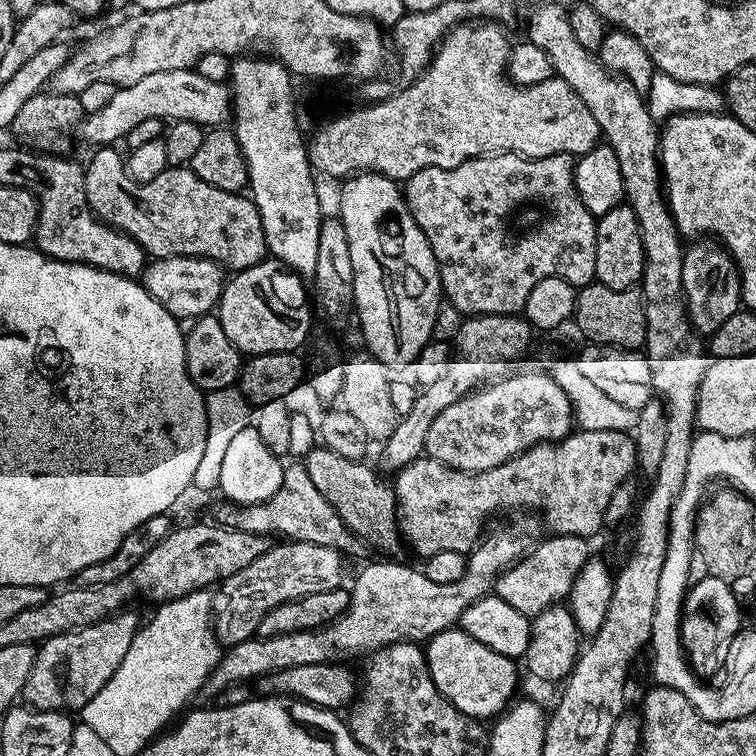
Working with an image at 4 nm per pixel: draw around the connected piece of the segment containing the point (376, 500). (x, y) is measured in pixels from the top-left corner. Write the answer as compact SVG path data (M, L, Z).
M317 446L309 450L303 457L302 463L306 474L310 474L310 482L334 506L334 510L344 519L344 525L352 531L359 540L363 540L369 549L377 548L384 552L385 557L399 557L402 537L400 534L400 518L396 515L396 490L391 483L383 484L376 477L375 467L367 468L365 461L351 461L342 458L323 446Z

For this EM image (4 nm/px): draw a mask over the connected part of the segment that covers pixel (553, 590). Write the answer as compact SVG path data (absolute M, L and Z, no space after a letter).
M552 534L547 538L549 540L542 541L540 545L537 543L525 552L522 559L501 572L494 585L495 596L502 598L502 602L507 602L509 606L514 606L518 614L529 618L537 616L550 606L567 601L582 566L590 558L589 541L585 537Z

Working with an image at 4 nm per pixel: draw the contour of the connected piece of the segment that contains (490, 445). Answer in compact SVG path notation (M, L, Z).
M520 372L517 376L513 374L505 375L503 378L497 379L495 382L489 383L487 386L481 387L475 392L469 392L463 396L458 402L454 402L450 406L446 406L446 410L442 410L442 414L438 414L438 418L434 418L434 423L430 426L430 434L426 434L426 442L424 450L427 459L437 460L451 468L457 468L463 472L481 472L482 470L490 470L494 466L502 466L502 462L506 462L510 458L514 458L518 454L522 454L527 448L533 448L536 444L550 444L554 440L564 440L572 435L574 431L574 419L572 412L572 404L570 398L566 396L562 388L558 386L554 378L547 372Z

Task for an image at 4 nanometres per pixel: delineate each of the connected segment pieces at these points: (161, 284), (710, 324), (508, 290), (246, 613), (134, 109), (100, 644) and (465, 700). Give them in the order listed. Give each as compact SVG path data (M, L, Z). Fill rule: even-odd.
M161 256L145 263L142 283L170 315L181 322L191 322L197 316L209 315L219 305L226 272L206 256Z
M708 238L697 239L685 247L682 258L682 290L684 306L688 310L688 322L700 334L716 332L718 326L726 322L726 318L742 308L740 271L727 251L721 250Z
M493 152L491 156L475 156L473 160L462 162L462 166L453 168L423 168L418 170L408 180L403 181L402 191L404 200L408 204L410 214L414 214L414 222L426 234L426 238L432 247L432 253L436 259L436 265L440 267L440 286L447 303L452 304L460 313L469 317L486 316L495 318L497 316L511 316L523 313L526 306L526 298L530 298L530 290L542 282L542 278L562 278L571 282L572 287L579 290L585 288L587 284L596 280L596 222L597 217L586 210L580 195L576 190L576 160L570 154L550 154L542 158L533 156L520 156L516 152ZM523 204L541 204L544 207L544 217L540 220L540 225L533 232L528 232L525 236L511 236L508 233L508 215L515 208L520 208Z
M280 542L270 546L262 558L254 558L246 570L238 570L215 589L212 598L214 636L221 645L231 646L243 640L253 639L259 633L262 618L278 606L292 600L301 600L310 594L322 594L322 590L334 590L344 581L345 557L330 546L318 546L314 542Z
M192 68L162 70L162 74L146 74L146 78L125 88L117 88L114 98L102 110L87 113L78 125L78 136L91 146L119 145L138 122L158 118L162 122L185 120L205 129L224 126L232 116L232 97L227 83L209 82Z
M128 611L115 612L113 616L90 626L63 632L43 641L36 648L36 661L30 670L30 678L26 678L23 703L39 712L84 708L86 702L90 702L90 698L94 698L94 694L110 682L114 670L122 666L122 658L126 658L126 650L130 650L130 642L134 642L136 631L142 626L142 620Z
M458 626L431 636L426 641L424 657L434 686L438 686L459 712L476 720L488 722L501 715L517 695L516 683L520 680L516 673L517 661L506 654L498 654L498 650L490 650L490 646L482 646L478 638L470 638L470 634Z

